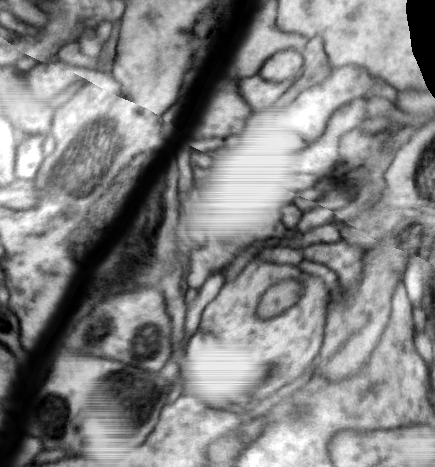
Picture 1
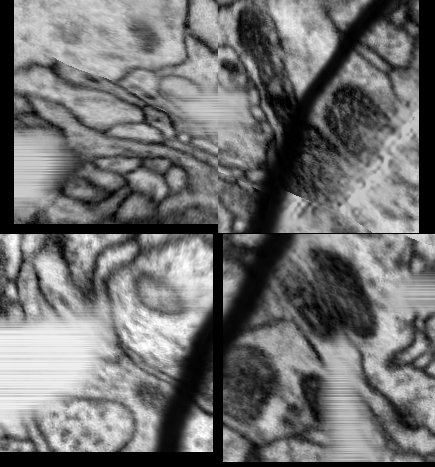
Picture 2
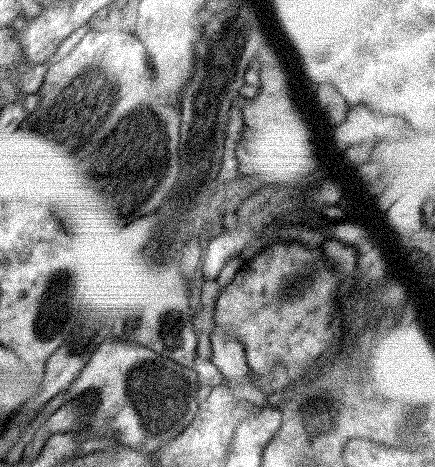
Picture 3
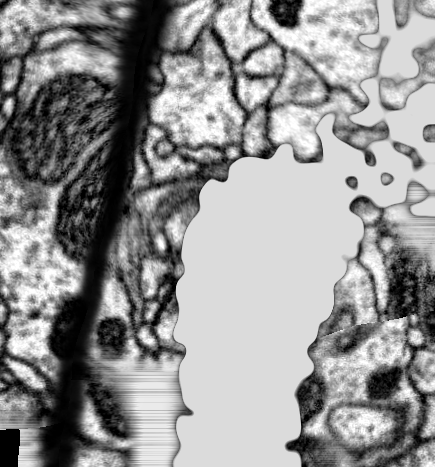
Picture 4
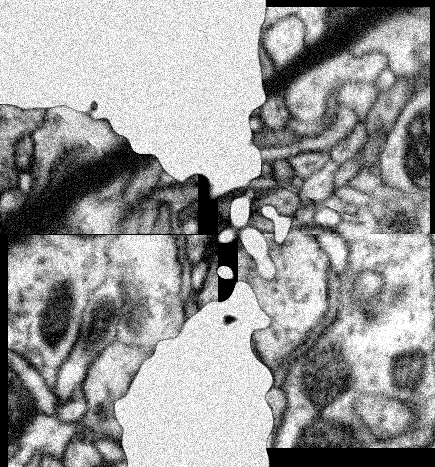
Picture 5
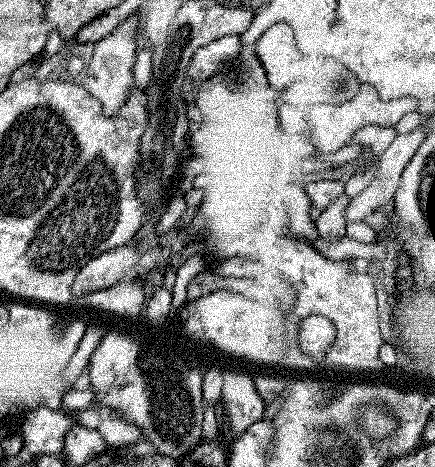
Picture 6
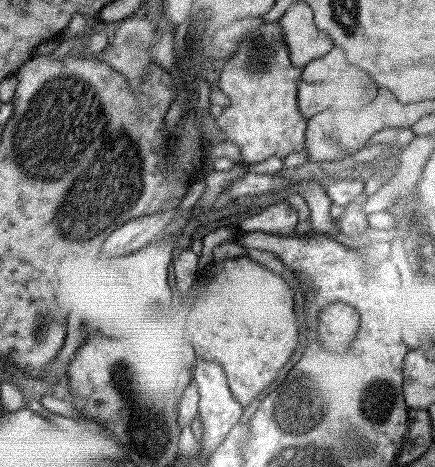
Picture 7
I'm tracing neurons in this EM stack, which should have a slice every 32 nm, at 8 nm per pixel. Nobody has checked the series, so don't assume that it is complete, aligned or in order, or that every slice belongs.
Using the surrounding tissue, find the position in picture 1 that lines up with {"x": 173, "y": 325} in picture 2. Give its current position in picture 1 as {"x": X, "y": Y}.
{"x": 268, "y": 328}

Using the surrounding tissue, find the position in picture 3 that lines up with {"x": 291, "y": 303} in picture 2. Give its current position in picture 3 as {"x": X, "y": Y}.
{"x": 103, "y": 327}

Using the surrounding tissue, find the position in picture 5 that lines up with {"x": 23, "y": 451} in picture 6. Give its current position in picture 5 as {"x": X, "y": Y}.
{"x": 22, "y": 454}

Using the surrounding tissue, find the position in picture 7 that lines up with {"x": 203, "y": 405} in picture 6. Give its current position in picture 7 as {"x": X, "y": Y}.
{"x": 179, "y": 422}

